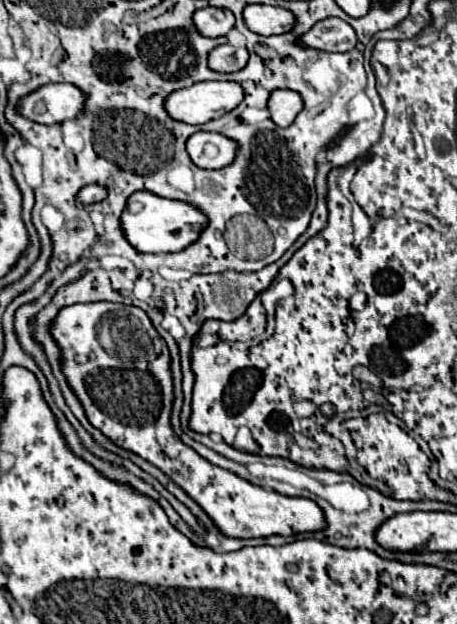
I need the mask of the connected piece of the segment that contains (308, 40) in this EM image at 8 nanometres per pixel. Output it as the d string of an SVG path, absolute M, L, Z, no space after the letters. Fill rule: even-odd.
M326 18L300 36L300 44L326 52L348 52L356 46L356 32L340 18Z

